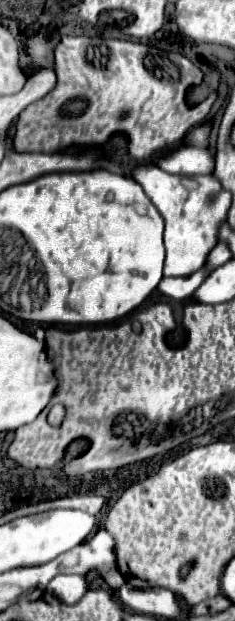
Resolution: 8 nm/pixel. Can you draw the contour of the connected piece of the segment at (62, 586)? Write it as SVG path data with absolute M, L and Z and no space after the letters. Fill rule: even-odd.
M78 573L56 575L54 581L48 583L48 591L54 597L58 597L62 603L74 605L74 603L78 603L86 595L88 581L86 581L86 575L78 575Z

